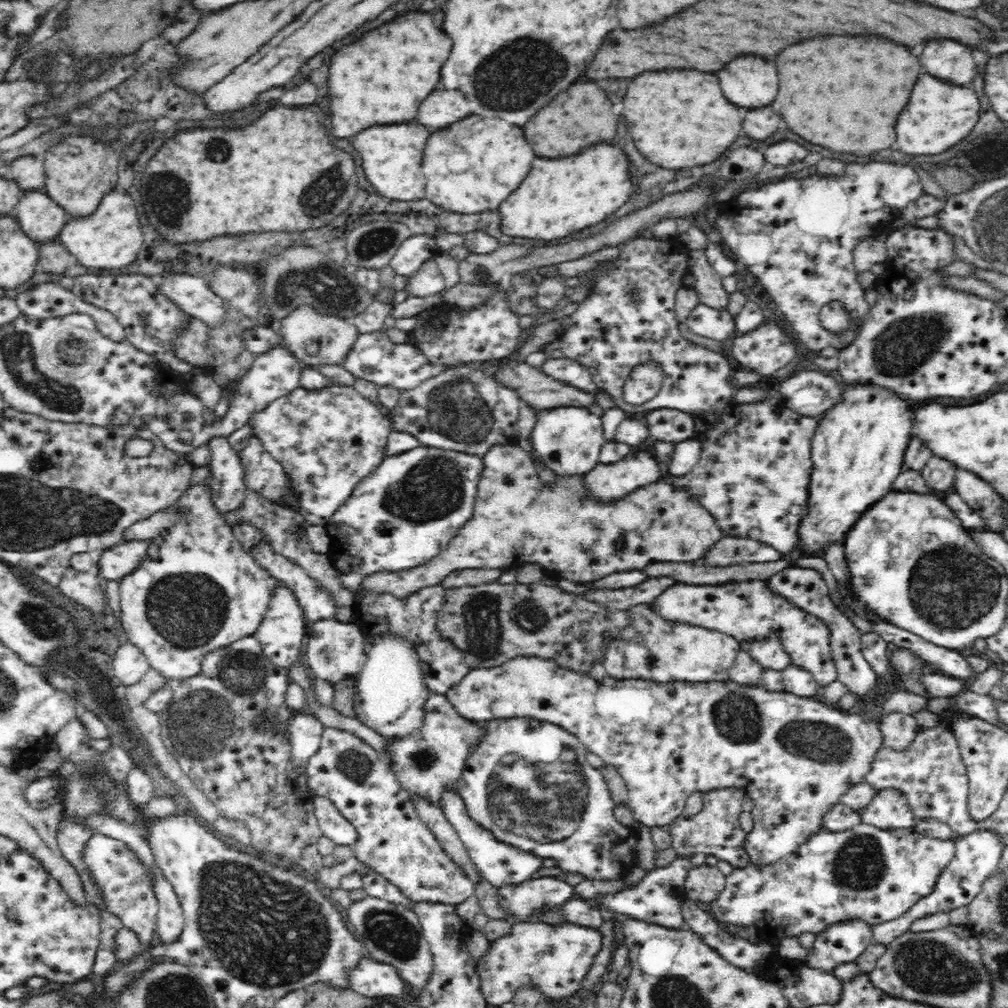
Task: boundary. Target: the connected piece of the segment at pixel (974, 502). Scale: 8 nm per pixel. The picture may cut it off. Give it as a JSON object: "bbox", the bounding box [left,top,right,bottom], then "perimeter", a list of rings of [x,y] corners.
{"bbox":[953,469,1002,532],"perimeter":[[[964,469],[954,471],[953,486],[964,501],[982,511],[988,519],[990,530],[1000,532],[1001,528],[1001,500],[1002,497],[993,490],[989,483]]]}

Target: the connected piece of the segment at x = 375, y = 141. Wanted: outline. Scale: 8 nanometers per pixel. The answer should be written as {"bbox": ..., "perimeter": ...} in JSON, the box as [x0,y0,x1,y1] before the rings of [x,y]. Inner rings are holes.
{"bbox":[354,124,430,202],"perimeter":[[[396,124],[396,126],[376,126],[360,132],[354,138],[354,148],[360,156],[362,170],[372,184],[372,188],[386,198],[400,202],[422,200],[426,192],[426,178],[422,172],[424,144],[430,132],[418,124]]]}

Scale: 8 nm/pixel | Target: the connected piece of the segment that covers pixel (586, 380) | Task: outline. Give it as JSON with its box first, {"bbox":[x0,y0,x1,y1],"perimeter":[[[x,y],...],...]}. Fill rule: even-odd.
{"bbox":[540,357,600,391],"perimeter":[[[568,357],[548,359],[542,364],[540,370],[556,380],[564,381],[586,391],[600,391],[592,373],[577,360]]]}

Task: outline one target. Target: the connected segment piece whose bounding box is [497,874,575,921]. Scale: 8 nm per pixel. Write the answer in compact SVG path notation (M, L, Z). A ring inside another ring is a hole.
M558 874L526 880L516 887L497 887L499 903L506 912L516 914L520 921L530 920L528 916L538 908L555 908L557 904L573 897L572 884Z

